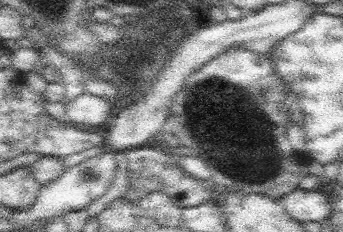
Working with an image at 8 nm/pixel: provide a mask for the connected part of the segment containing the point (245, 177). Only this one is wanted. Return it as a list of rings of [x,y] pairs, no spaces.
[[[241,47],[212,58],[199,70],[192,72],[185,86],[172,99],[167,130],[178,138],[181,146],[191,149],[195,156],[206,161],[211,170],[211,184],[221,194],[242,191],[282,200],[299,189],[300,182],[309,175],[308,159],[288,140],[287,123],[290,121],[286,93],[281,75],[271,55],[260,55]]]

